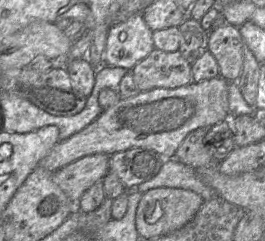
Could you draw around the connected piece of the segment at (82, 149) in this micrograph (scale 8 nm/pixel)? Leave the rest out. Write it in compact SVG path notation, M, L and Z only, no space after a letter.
M221 76L169 89L156 88L120 98L90 125L68 139L59 141L38 167L56 172L68 164L93 154L113 155L131 148L146 148L165 159L174 159L181 142L198 128L209 128L229 119L228 84Z

